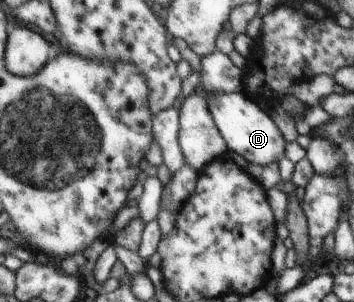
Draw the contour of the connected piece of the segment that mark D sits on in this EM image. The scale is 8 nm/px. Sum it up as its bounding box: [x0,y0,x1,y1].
[209,93,286,165]

